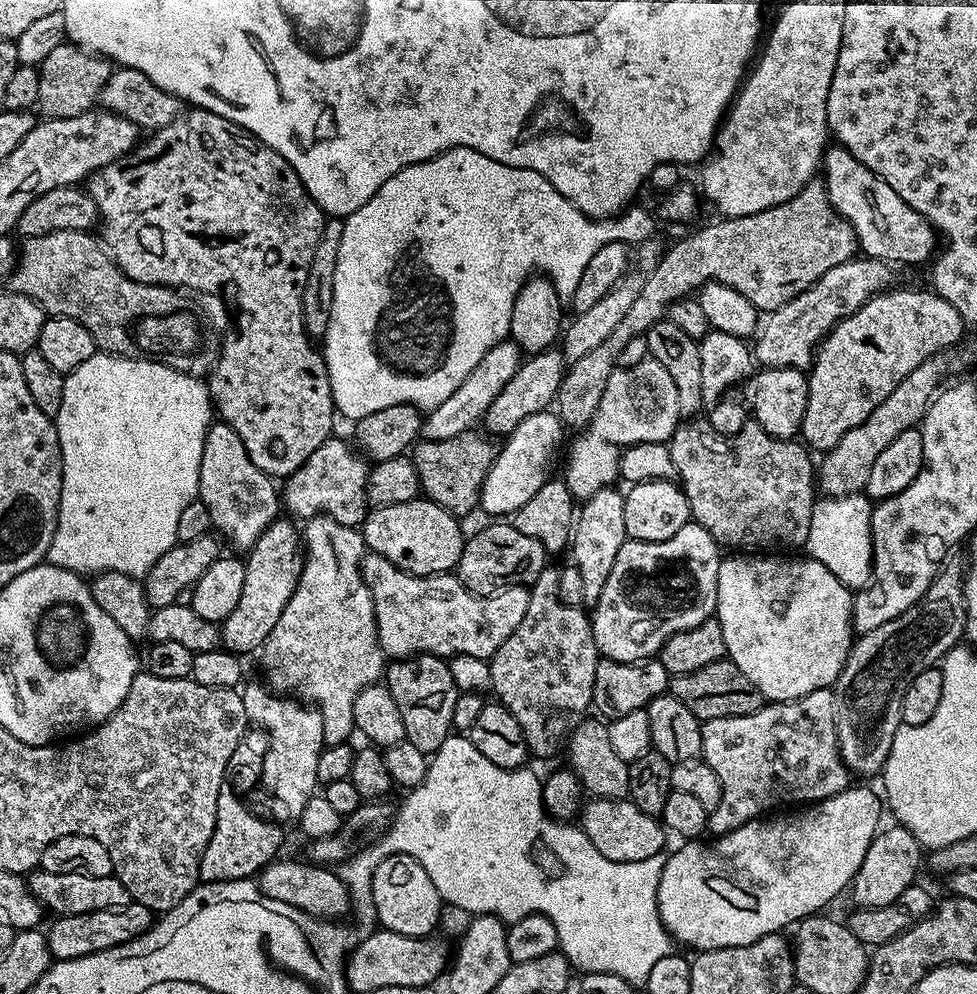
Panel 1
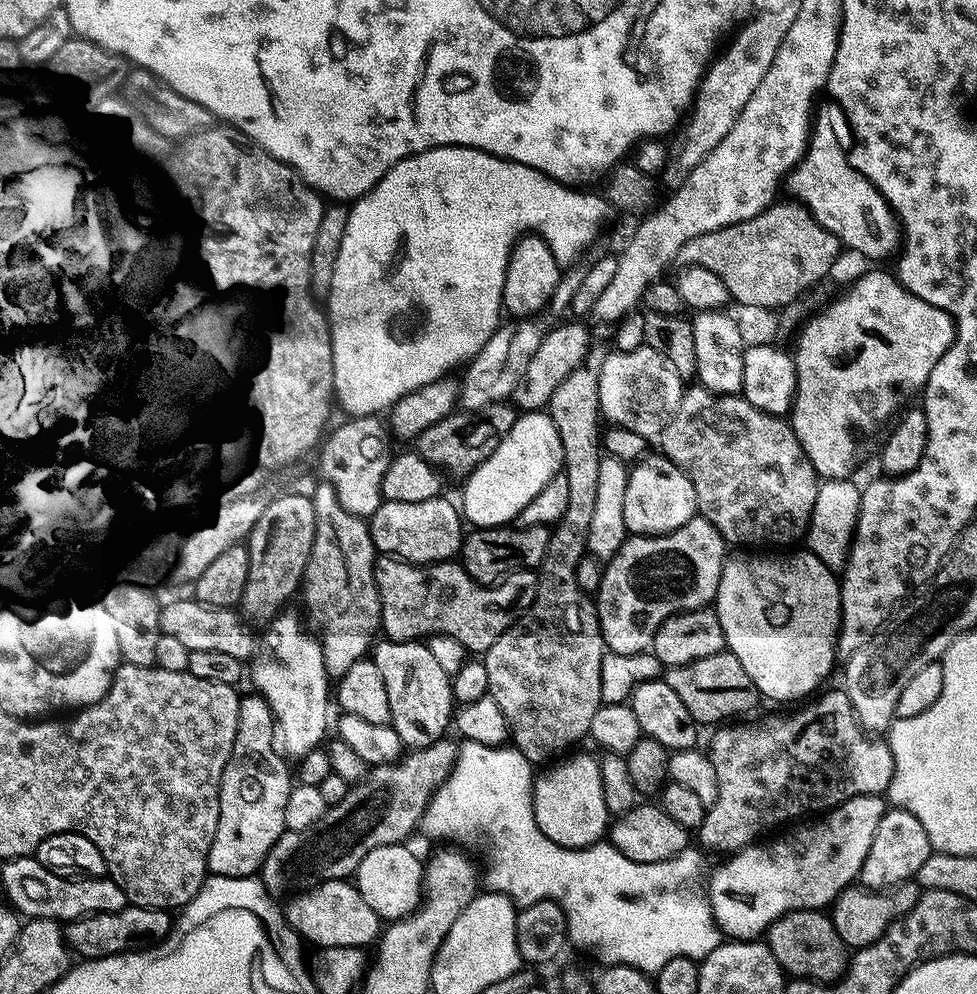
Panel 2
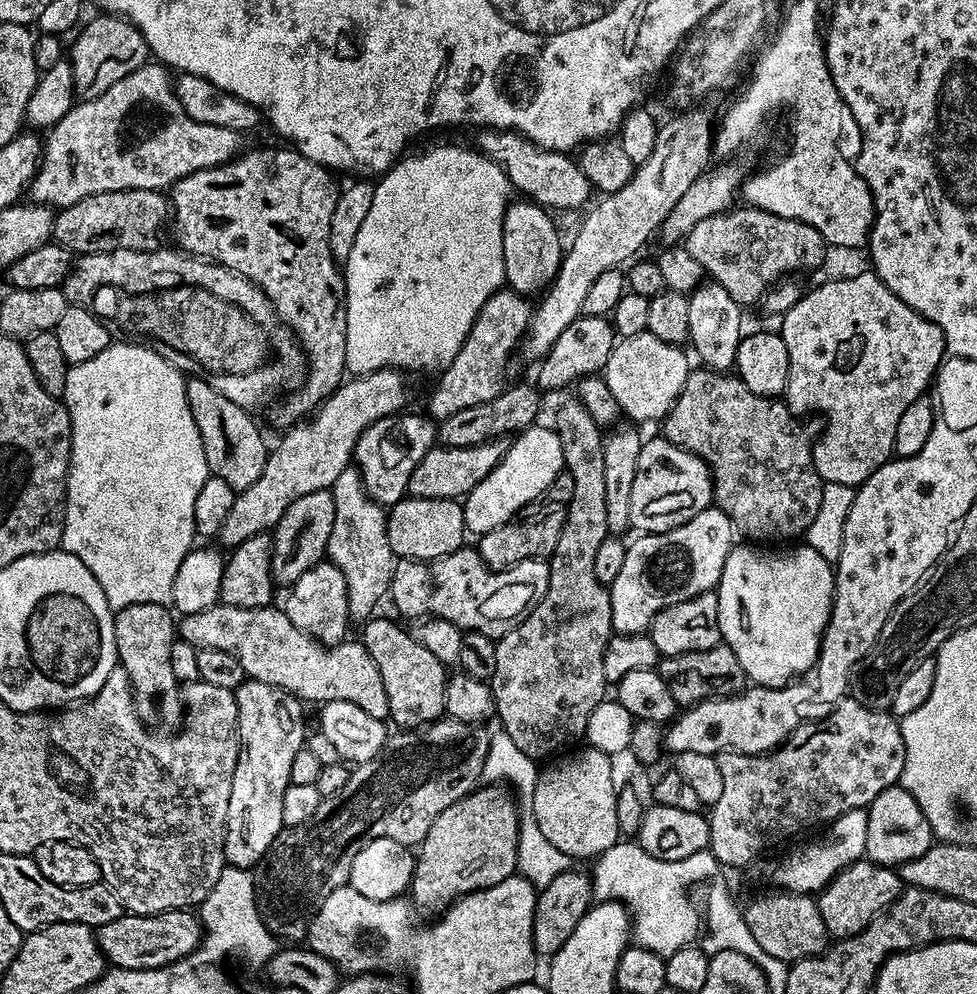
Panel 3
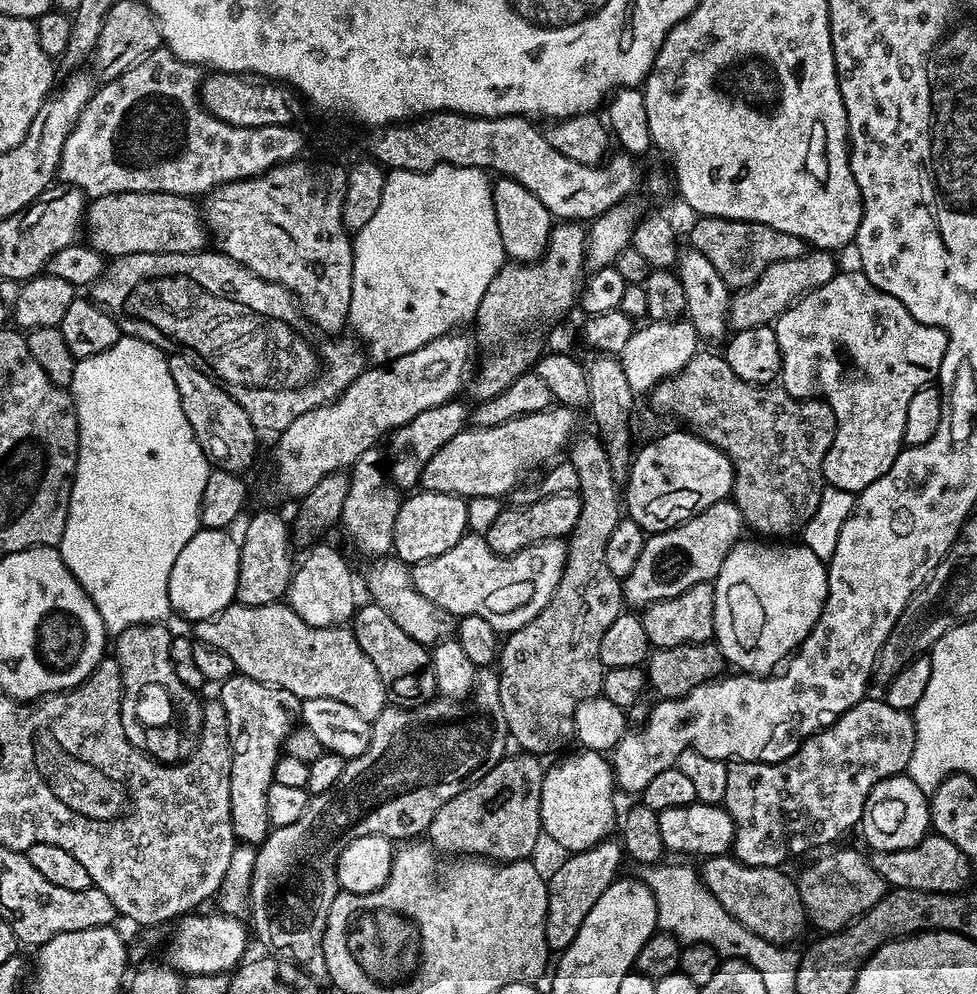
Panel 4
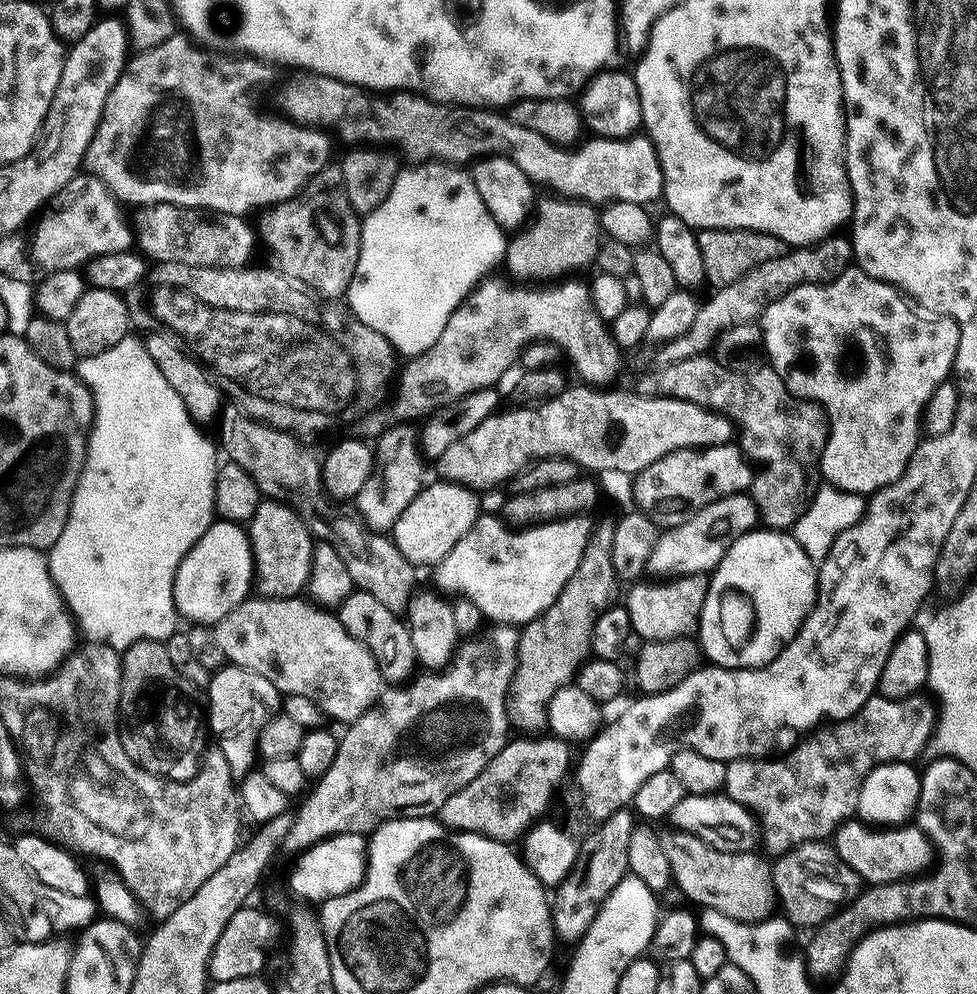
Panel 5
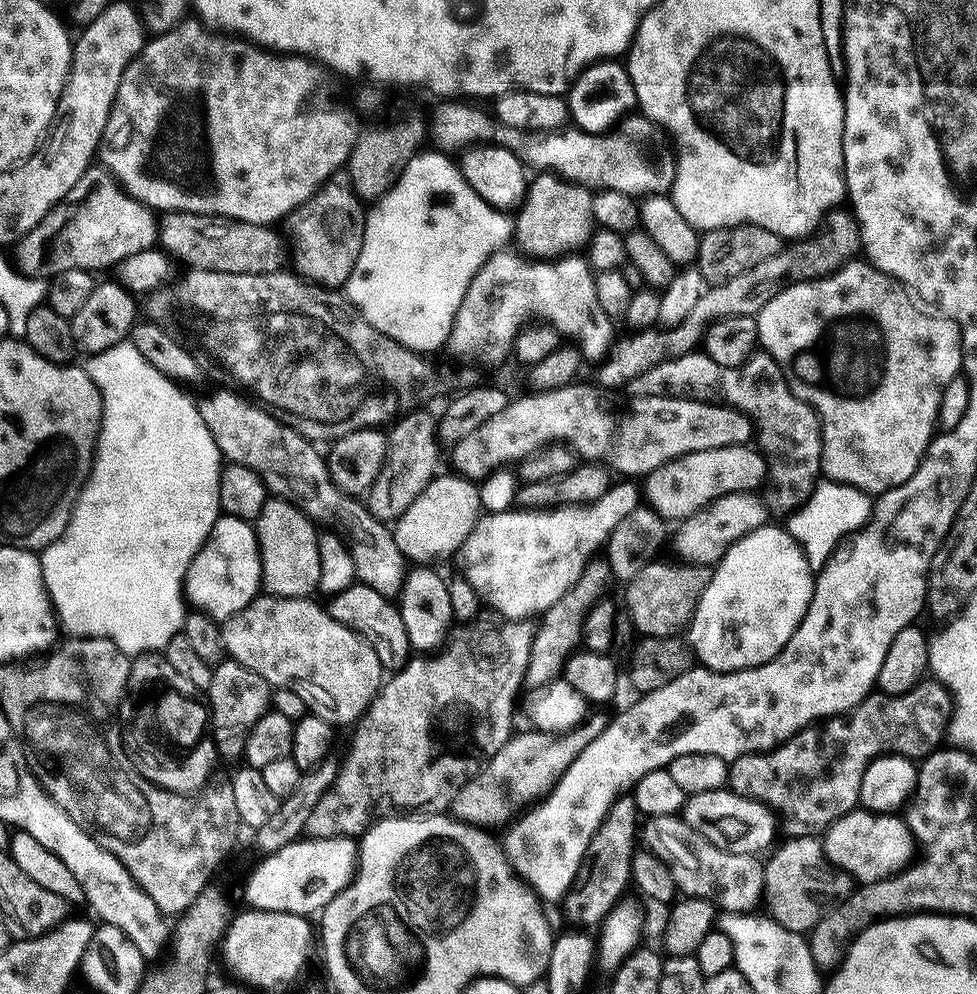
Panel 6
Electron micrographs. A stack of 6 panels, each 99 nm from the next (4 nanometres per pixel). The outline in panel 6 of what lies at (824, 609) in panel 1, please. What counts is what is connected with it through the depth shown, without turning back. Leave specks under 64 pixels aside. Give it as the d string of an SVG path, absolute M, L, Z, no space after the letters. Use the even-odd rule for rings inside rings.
M765 526L754 530L750 534L742 537L738 542L734 542L734 546L730 546L730 550L726 550L726 554L720 559L719 564L712 568L710 586L706 586L706 590L694 610L692 619L686 625L686 633L688 632L688 636L686 635L686 643L693 657L703 667L709 668L712 672L737 672L743 668L753 668L754 666L762 666L766 662L770 662L770 658L774 658L779 654L782 646L786 646L786 642L790 642L790 634L794 634L794 630L798 630L798 626L810 606L810 598L812 597L812 589L814 587L814 569L806 562L804 551L800 549L795 538L783 527L772 527Z

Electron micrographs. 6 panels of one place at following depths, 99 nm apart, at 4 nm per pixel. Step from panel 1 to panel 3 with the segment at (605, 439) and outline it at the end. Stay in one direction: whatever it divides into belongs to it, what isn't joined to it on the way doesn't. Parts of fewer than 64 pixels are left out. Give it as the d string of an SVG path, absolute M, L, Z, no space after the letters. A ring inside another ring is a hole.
M648 331L626 337L617 343L602 375L606 386L610 386L610 394L614 394L614 402L618 402L625 417L628 415L630 419L637 420L632 421L637 425L647 420L663 421L674 406L676 396L682 390L690 371L689 353L684 351L683 347L662 342L662 338Z

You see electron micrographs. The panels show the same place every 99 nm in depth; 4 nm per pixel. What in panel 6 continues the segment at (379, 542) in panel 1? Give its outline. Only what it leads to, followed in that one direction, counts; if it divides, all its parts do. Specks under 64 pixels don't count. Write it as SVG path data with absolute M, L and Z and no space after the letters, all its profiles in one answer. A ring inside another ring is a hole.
M459 474L452 476L437 475L410 502L410 506L394 521L394 535L398 550L405 561L416 566L432 566L443 556L448 556L452 548L459 549L468 532L474 530L478 519L478 488Z

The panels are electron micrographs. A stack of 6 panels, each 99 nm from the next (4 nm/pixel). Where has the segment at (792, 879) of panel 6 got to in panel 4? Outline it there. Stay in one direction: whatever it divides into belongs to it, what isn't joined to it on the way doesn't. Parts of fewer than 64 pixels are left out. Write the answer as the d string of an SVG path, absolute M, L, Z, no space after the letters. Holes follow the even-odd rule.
M852 848L828 850L825 856L808 864L795 877L796 889L802 898L804 914L809 925L812 924L824 934L839 932L851 920L857 920L870 906L874 906L889 891L889 884L882 874L874 870L871 859L867 855L855 852Z

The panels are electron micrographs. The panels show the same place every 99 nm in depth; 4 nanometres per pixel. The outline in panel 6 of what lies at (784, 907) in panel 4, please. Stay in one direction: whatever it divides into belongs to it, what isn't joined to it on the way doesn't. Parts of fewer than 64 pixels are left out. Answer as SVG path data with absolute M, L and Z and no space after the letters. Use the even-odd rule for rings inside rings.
M679 815L650 816L642 824L647 851L659 858L674 874L677 889L684 896L706 898L724 912L751 913L764 895L764 866L756 856L734 854L714 846Z

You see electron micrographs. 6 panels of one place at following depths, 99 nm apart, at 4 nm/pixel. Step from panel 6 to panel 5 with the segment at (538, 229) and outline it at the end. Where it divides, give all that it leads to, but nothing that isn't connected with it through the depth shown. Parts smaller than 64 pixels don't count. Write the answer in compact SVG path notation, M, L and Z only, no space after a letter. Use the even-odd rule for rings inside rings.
M541 199L535 205L534 215L527 227L517 231L513 240L511 237L507 241L502 264L503 267L508 267L513 281L556 282L561 278L580 274L576 272L582 271L583 268L591 269L596 263L596 255L602 243L600 212L593 205L585 204L583 200L548 199L552 200Z

